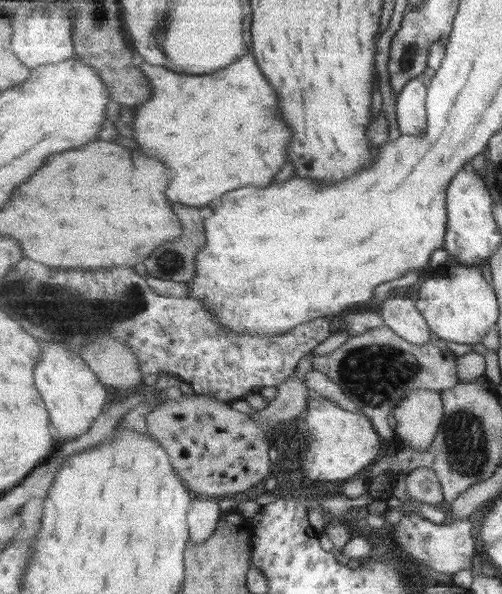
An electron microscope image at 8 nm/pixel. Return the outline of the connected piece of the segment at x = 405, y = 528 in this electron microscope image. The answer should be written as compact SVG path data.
M391 495L387 502L390 510L401 508L404 511L402 520L397 523L397 527L393 527L395 529L394 542L397 543L397 549L403 555L409 555L411 559L415 559L412 561L413 565L417 563L426 566L427 569L433 569L450 576L455 575L457 571L472 569L473 555L475 555L475 533L479 531L480 525L479 513L473 517L455 520L453 523L438 524L429 521L420 513L416 513L414 509L408 509L414 502L412 499L401 501L397 496Z

